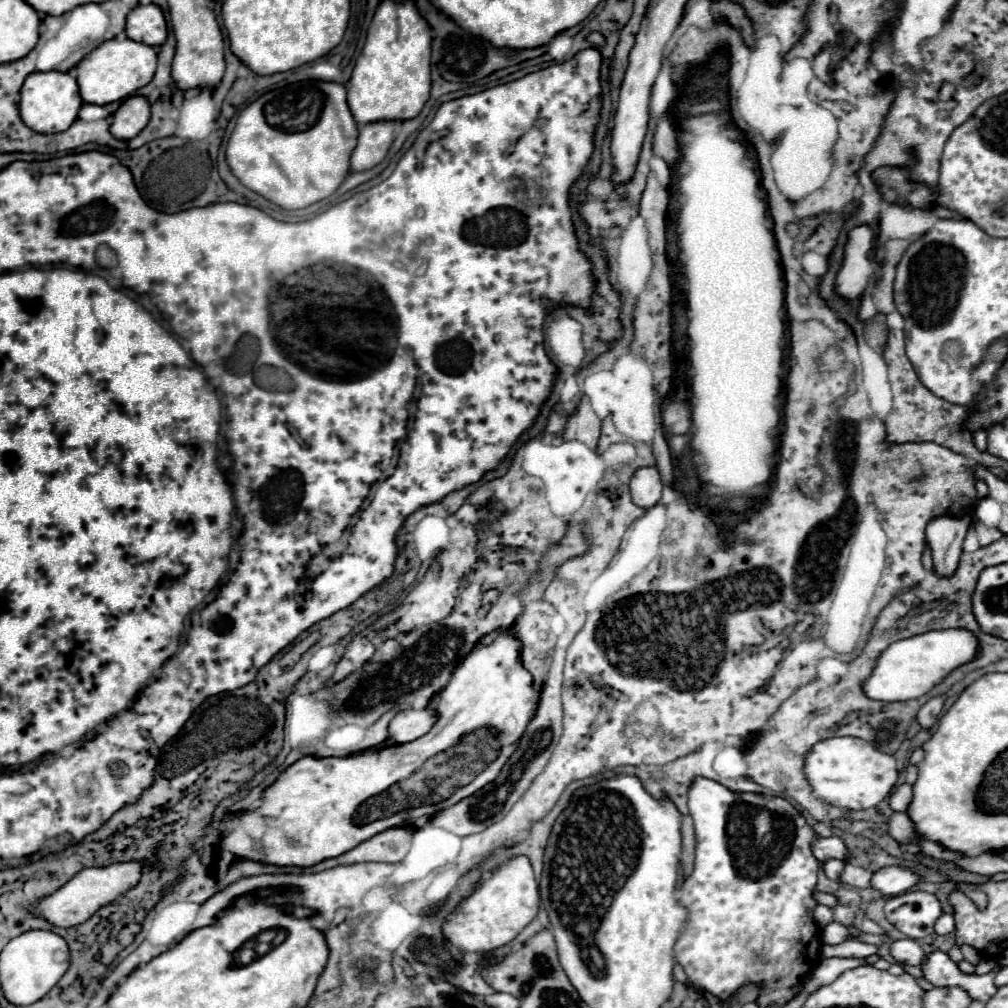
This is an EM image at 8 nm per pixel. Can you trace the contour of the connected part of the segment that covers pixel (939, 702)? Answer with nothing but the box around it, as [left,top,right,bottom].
[917,696,945,728]

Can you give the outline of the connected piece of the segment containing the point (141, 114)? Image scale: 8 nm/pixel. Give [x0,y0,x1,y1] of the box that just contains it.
[111,96,151,140]

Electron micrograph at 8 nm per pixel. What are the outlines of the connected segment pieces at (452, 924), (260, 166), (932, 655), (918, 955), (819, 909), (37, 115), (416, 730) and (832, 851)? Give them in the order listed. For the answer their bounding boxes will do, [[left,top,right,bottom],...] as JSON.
[[443,856,539,956],[227,82,357,210],[861,630,975,702],[891,938,923,966],[813,904,833,928],[19,72,83,134],[389,708,435,744],[811,836,847,862]]

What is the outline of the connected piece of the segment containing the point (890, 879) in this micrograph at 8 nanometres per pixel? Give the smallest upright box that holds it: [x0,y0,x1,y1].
[871,866,919,898]

